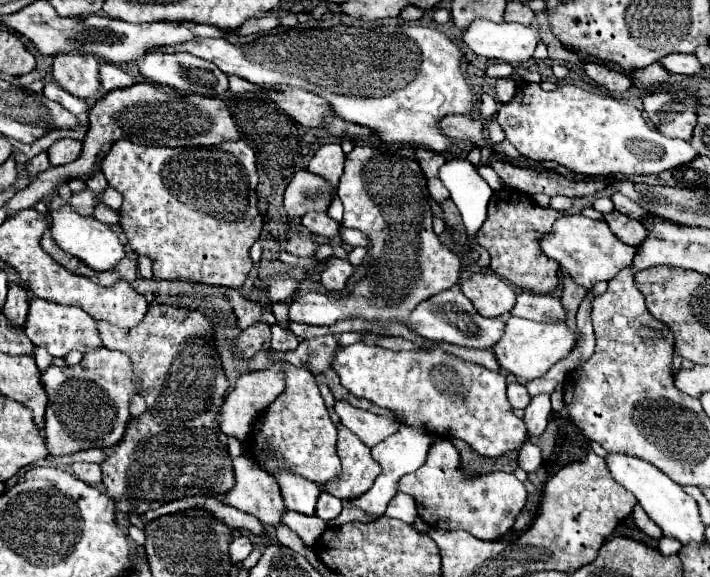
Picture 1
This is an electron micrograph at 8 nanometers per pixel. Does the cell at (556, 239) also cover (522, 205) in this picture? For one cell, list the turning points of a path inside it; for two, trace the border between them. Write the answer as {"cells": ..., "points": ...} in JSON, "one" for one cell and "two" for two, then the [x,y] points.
{"cells":"two","points":[[559,270],[559,265],[553,259],[544,255],[540,247],[540,241],[544,235],[547,235],[552,230],[556,219],[559,219],[564,213]]}

